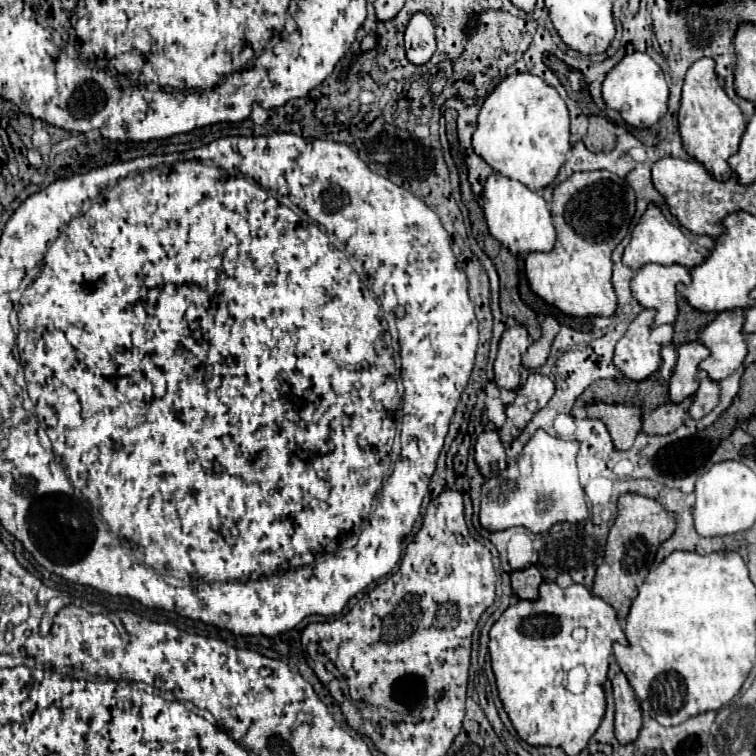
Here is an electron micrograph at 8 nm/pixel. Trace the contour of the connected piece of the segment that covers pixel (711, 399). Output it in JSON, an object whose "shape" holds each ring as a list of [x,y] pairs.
{"shape":[[[700,371],[696,375],[696,379],[698,379],[698,391],[694,395],[694,403],[688,409],[688,415],[692,419],[702,419],[704,415],[708,415],[716,407],[720,389],[718,389],[718,383],[710,381],[704,371]]]}

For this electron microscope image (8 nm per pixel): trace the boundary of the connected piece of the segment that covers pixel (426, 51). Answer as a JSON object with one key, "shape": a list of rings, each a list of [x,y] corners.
{"shape":[[[414,13],[406,27],[404,41],[406,41],[406,57],[410,63],[422,65],[430,61],[432,53],[436,51],[434,25],[430,17],[426,17],[424,13]]]}

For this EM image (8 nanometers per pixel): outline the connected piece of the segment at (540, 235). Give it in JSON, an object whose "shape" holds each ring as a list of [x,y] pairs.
{"shape":[[[492,173],[486,179],[484,191],[484,217],[490,229],[490,235],[498,239],[512,253],[532,253],[532,251],[550,251],[556,241],[554,225],[550,219],[550,211],[540,193],[530,191],[520,181],[512,181],[500,173]]]}

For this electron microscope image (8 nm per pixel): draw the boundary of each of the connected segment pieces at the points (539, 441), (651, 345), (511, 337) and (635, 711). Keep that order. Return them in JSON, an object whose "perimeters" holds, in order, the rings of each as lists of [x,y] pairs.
{"perimeters":[[[[536,431],[532,439],[526,443],[516,461],[512,461],[504,471],[498,471],[482,485],[482,505],[480,505],[480,525],[488,531],[504,531],[510,527],[526,527],[532,533],[546,533],[556,523],[580,523],[588,517],[586,495],[578,481],[576,469],[576,453],[578,441],[564,441],[560,437],[552,437],[546,431]]],[[[644,309],[616,345],[614,365],[630,381],[642,381],[660,367],[660,345],[650,341],[654,315],[654,311]]],[[[512,325],[504,331],[498,347],[498,357],[494,361],[496,385],[500,389],[516,391],[520,385],[520,357],[528,347],[528,333],[522,325]]],[[[620,671],[612,679],[614,689],[614,701],[616,701],[616,721],[614,721],[614,733],[616,739],[626,745],[632,743],[642,727],[642,709],[636,701],[634,689],[630,687],[626,675]]]]}

